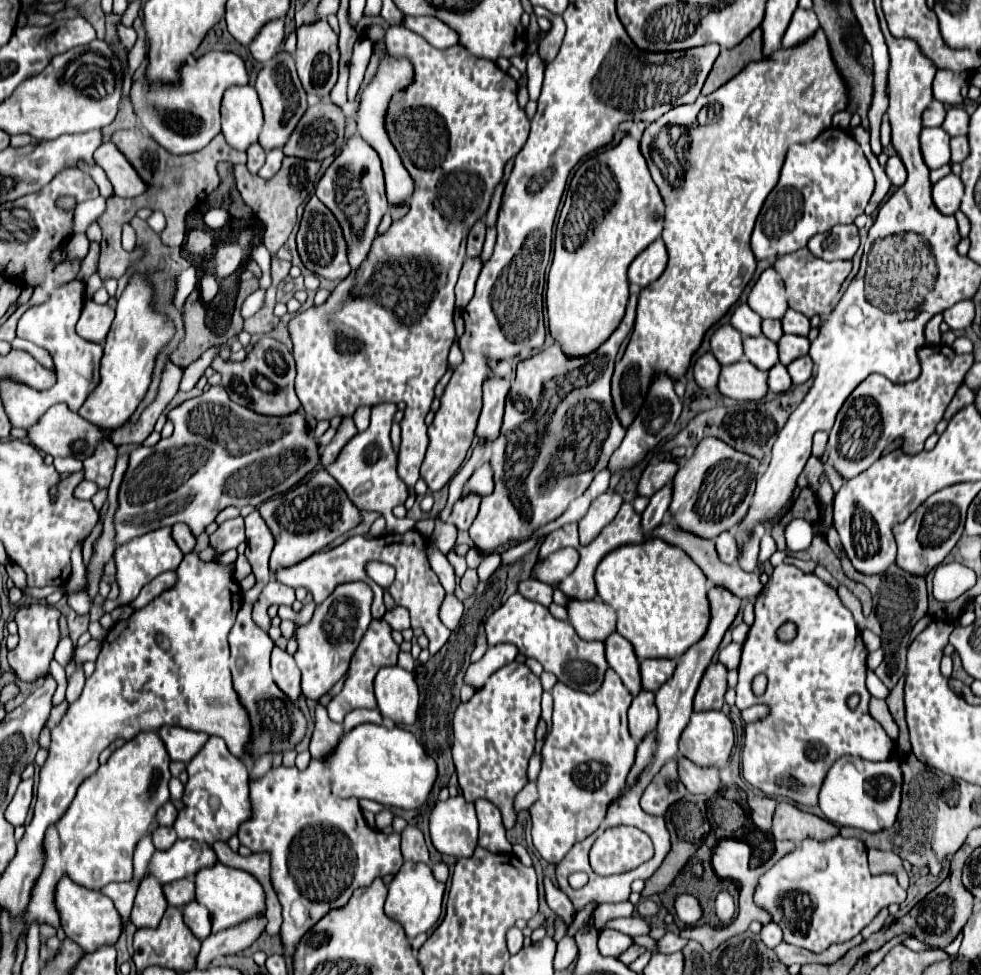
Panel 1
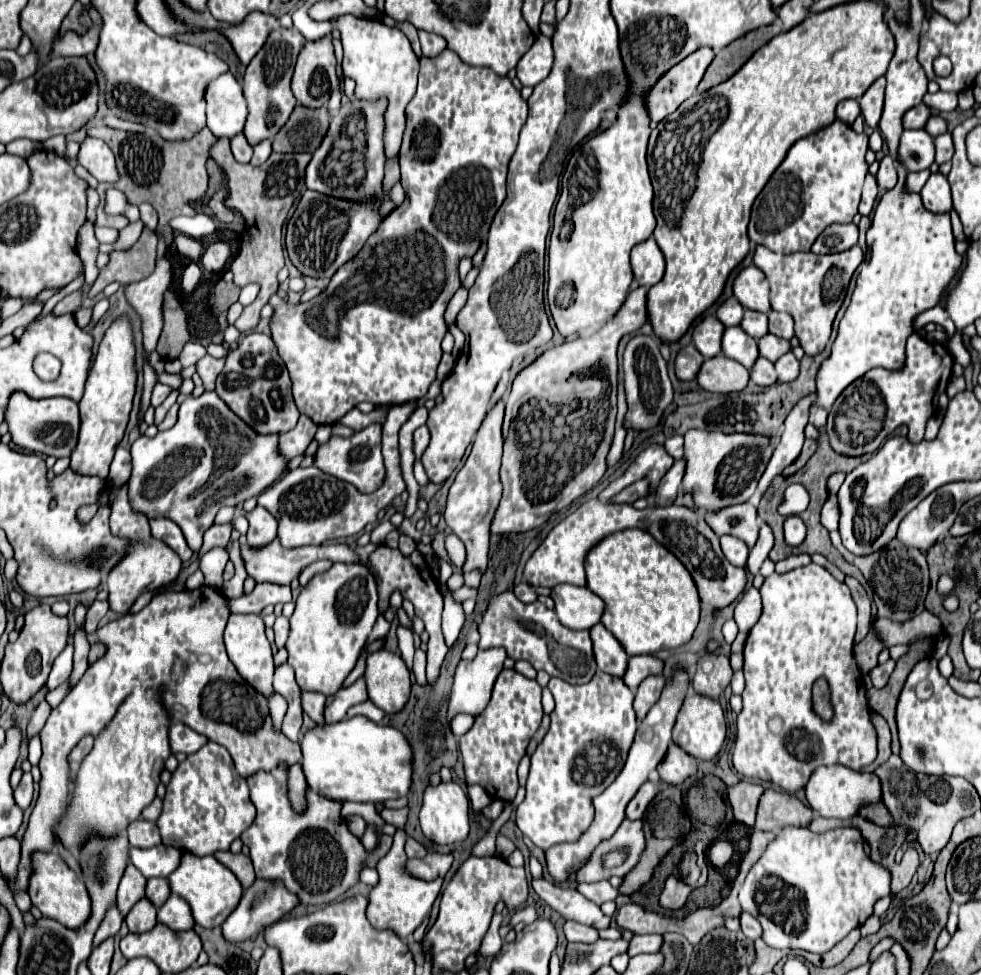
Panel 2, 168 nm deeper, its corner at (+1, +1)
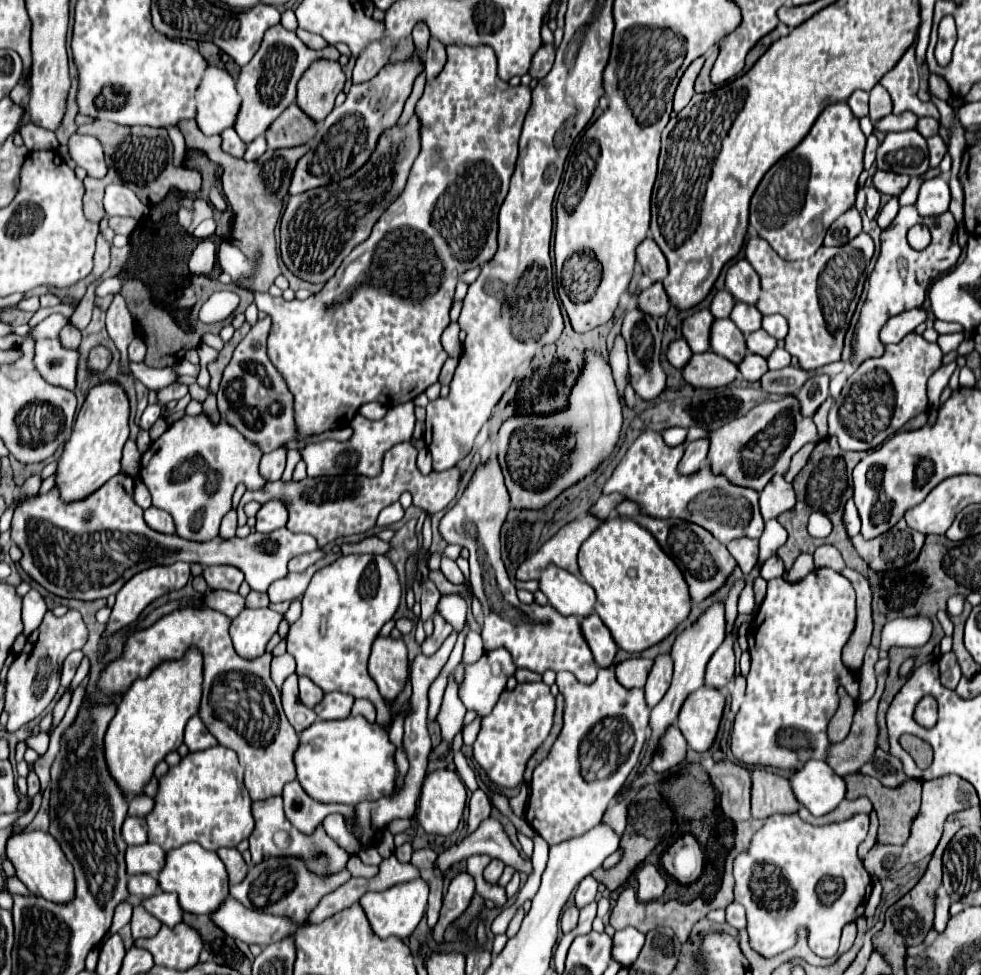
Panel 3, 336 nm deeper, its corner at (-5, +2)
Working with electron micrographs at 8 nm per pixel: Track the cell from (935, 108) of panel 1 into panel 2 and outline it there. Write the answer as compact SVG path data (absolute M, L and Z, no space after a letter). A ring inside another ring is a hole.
M920 104L920 106L916 106L904 114L904 128L924 128L928 118L930 118L928 106Z

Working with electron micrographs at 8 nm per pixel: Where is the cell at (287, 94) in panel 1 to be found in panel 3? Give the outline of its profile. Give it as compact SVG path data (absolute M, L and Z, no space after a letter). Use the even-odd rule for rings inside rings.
M280 23L266 31L258 53L252 57L252 61L248 65L242 67L240 77L236 81L236 89L242 97L242 107L238 111L234 129L244 143L252 143L258 135L266 133L268 127L282 115L282 111L296 101L298 79L302 77L306 67L320 57L336 61L340 57L340 53L332 45L324 51L310 49L300 41L300 37L294 31L284 29Z

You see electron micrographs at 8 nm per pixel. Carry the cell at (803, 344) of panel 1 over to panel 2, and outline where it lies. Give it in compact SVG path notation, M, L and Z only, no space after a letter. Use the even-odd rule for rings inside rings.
M766 334L766 336L758 338L758 352L760 352L760 356L768 358L770 362L776 362L782 354L790 352L790 344L788 344L788 340L784 340L784 338Z

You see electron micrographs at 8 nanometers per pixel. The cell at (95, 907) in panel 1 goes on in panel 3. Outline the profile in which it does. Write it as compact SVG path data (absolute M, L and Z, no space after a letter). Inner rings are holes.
M30 831L30 833L14 833L6 845L8 859L16 867L18 879L28 887L28 891L36 897L44 897L46 901L66 905L76 897L76 879L74 869L66 861L58 841L50 833Z

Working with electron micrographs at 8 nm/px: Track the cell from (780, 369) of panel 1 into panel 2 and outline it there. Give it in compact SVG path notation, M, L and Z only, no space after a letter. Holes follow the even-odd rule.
M758 358L758 360L756 360L756 364L752 366L750 378L752 378L752 382L756 382L758 386L772 386L772 384L776 382L776 372L774 372L774 364L772 364L770 360Z

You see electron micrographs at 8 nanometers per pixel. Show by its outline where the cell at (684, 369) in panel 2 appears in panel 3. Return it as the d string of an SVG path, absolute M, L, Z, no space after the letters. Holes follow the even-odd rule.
M678 339L668 347L668 361L670 361L670 365L674 365L680 371L686 367L686 363L692 359L692 355L694 353L690 351L690 347L686 345L684 339Z

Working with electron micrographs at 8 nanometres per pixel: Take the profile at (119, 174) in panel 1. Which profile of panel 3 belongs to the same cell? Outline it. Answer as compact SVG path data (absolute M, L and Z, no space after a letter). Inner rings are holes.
M72 135L68 141L70 157L78 167L86 169L90 177L104 177L108 173L108 165L104 159L102 143L92 135Z

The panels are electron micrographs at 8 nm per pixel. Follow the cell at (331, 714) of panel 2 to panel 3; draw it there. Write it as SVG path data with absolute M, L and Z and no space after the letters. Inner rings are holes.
M334 691L334 693L326 693L314 711L320 719L342 719L350 715L352 703L354 703L354 697Z

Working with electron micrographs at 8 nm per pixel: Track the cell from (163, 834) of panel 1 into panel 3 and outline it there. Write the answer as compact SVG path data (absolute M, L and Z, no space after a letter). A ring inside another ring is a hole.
M128 817L122 825L122 837L128 845L144 845L148 841L148 827L146 819L142 817Z

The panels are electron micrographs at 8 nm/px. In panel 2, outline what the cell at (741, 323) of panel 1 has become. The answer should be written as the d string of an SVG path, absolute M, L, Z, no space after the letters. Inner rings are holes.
M730 296L726 302L722 302L716 310L716 318L724 326L738 326L742 320L742 314L744 314L744 308L740 306L740 302L734 296Z

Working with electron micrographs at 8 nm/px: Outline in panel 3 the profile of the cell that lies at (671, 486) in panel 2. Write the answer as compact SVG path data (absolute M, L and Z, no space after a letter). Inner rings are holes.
M698 439L698 441L692 441L688 443L686 451L684 451L684 457L682 461L678 463L678 473L680 475L692 475L698 471L698 467L702 467L704 459L706 459L706 439Z

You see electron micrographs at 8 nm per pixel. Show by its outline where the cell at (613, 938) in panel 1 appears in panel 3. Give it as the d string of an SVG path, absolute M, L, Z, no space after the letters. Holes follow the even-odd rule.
M568 907L568 909L562 913L560 929L562 929L564 933L568 933L568 931L572 931L576 925L578 925L578 907Z

